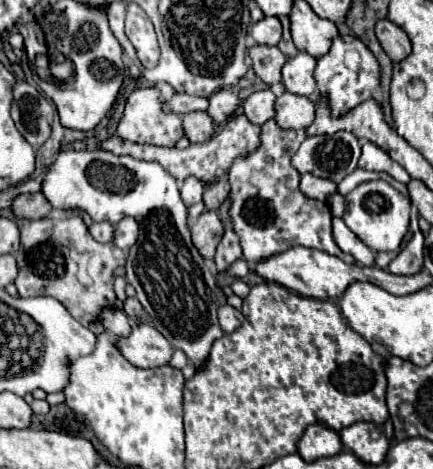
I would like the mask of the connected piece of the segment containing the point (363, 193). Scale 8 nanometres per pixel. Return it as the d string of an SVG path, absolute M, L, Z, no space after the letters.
M384 180L364 182L346 196L344 222L374 252L398 250L410 226L410 202Z

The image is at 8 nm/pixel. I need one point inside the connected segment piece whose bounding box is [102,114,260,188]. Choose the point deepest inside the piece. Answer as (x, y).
(209, 161)

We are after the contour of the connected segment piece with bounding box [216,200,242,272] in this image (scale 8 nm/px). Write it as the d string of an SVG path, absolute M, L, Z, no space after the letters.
M228 200L224 202L224 206L220 206L220 218L224 218L226 224L226 232L224 238L216 250L216 268L218 272L226 272L232 262L236 262L238 258L242 258L242 248L240 248L240 240L236 238L236 232L230 226L230 218L228 218Z

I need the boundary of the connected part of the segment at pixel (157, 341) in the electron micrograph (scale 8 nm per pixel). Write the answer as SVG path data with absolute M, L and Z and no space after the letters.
M138 324L128 336L116 338L116 348L136 368L166 366L174 354L170 342L148 324Z

